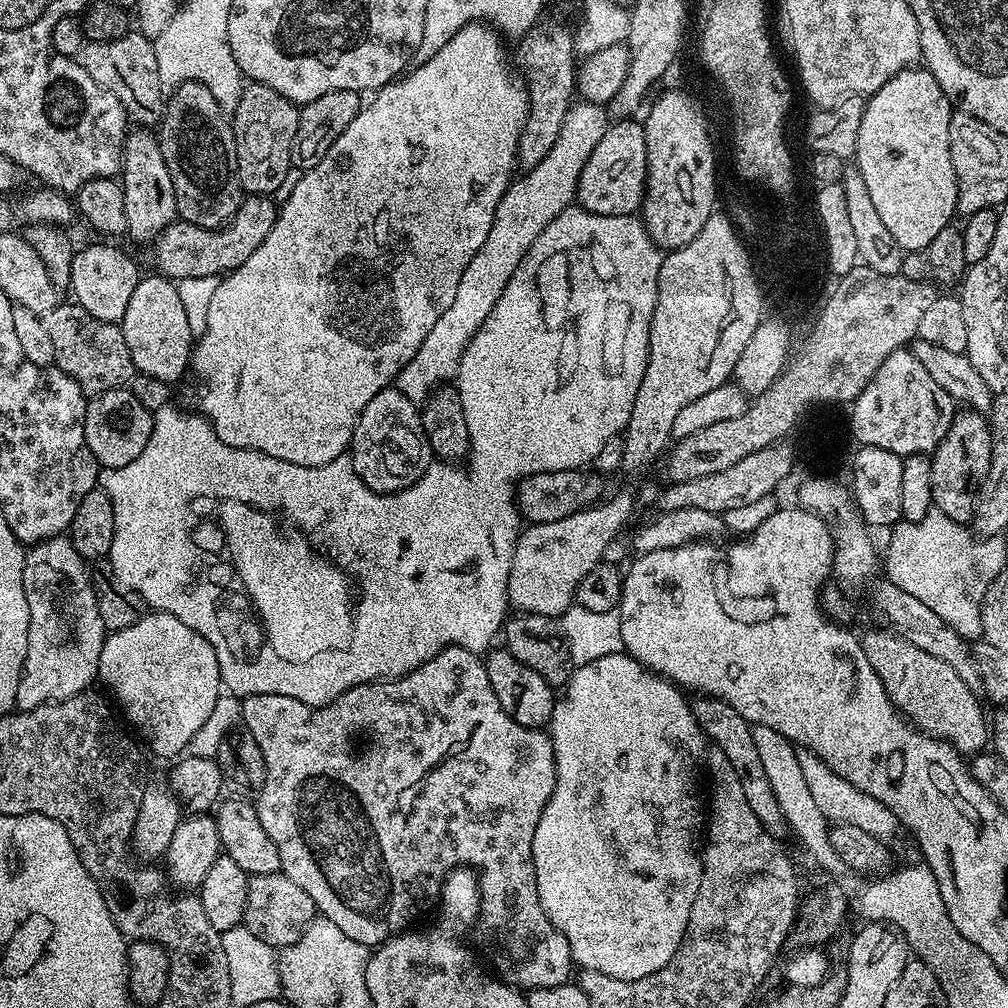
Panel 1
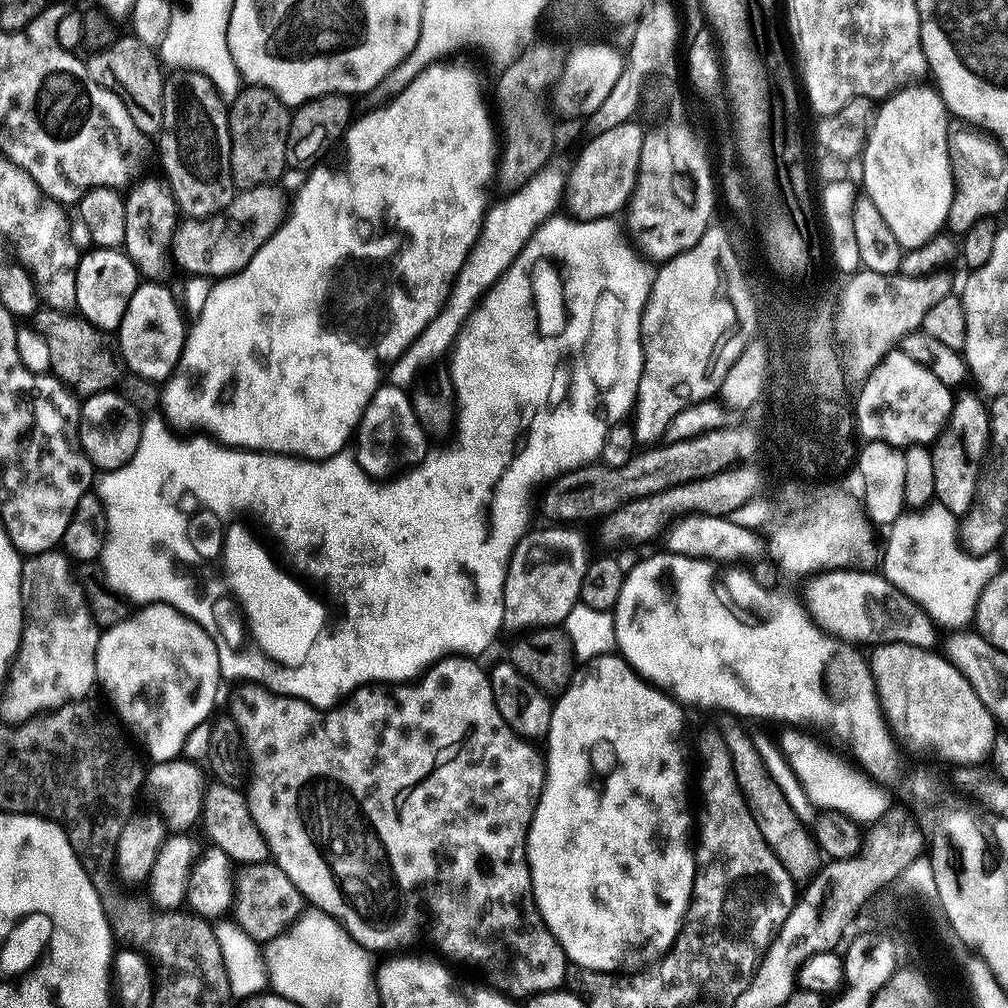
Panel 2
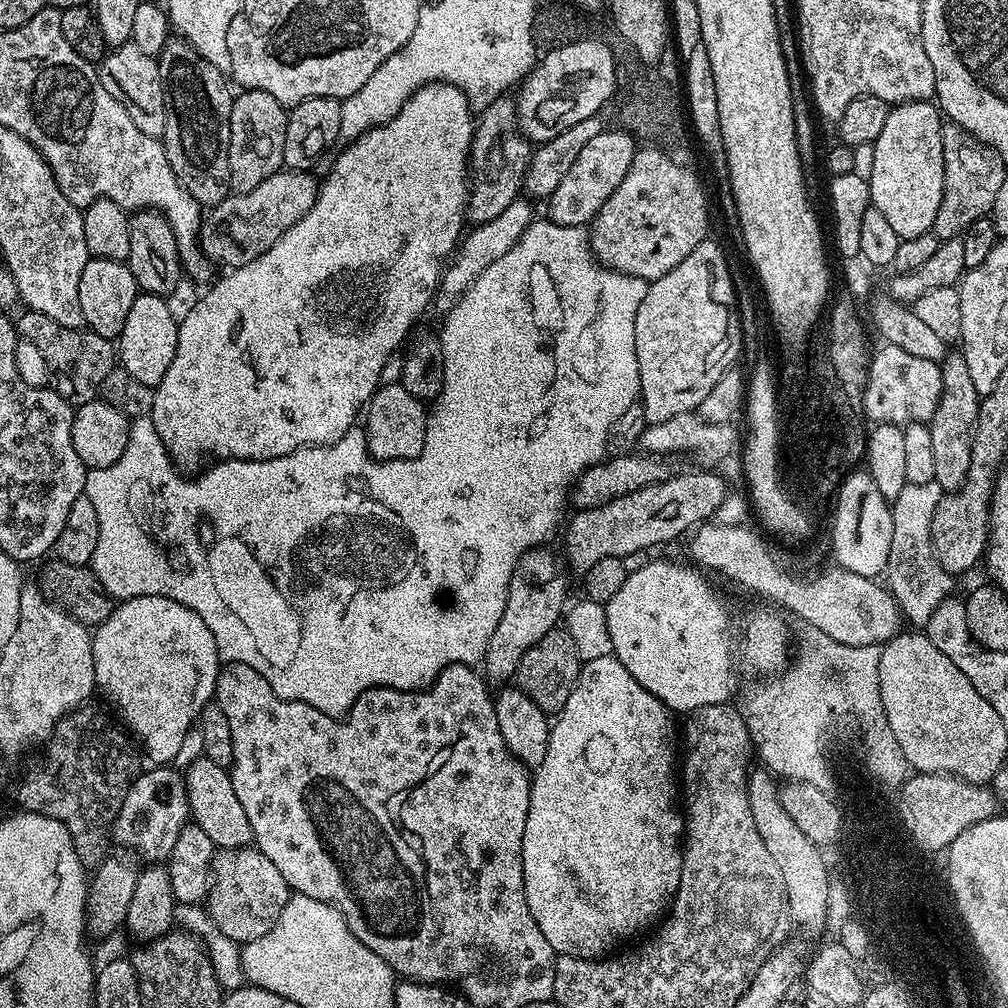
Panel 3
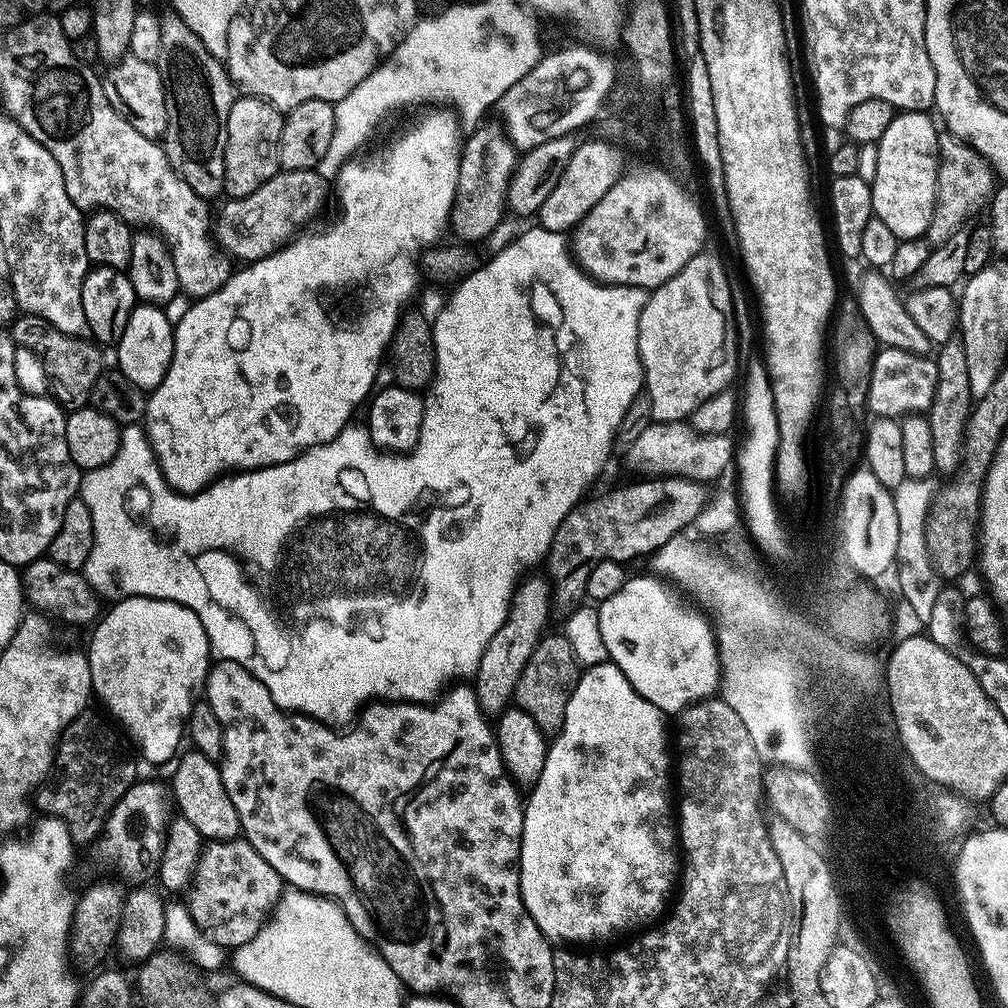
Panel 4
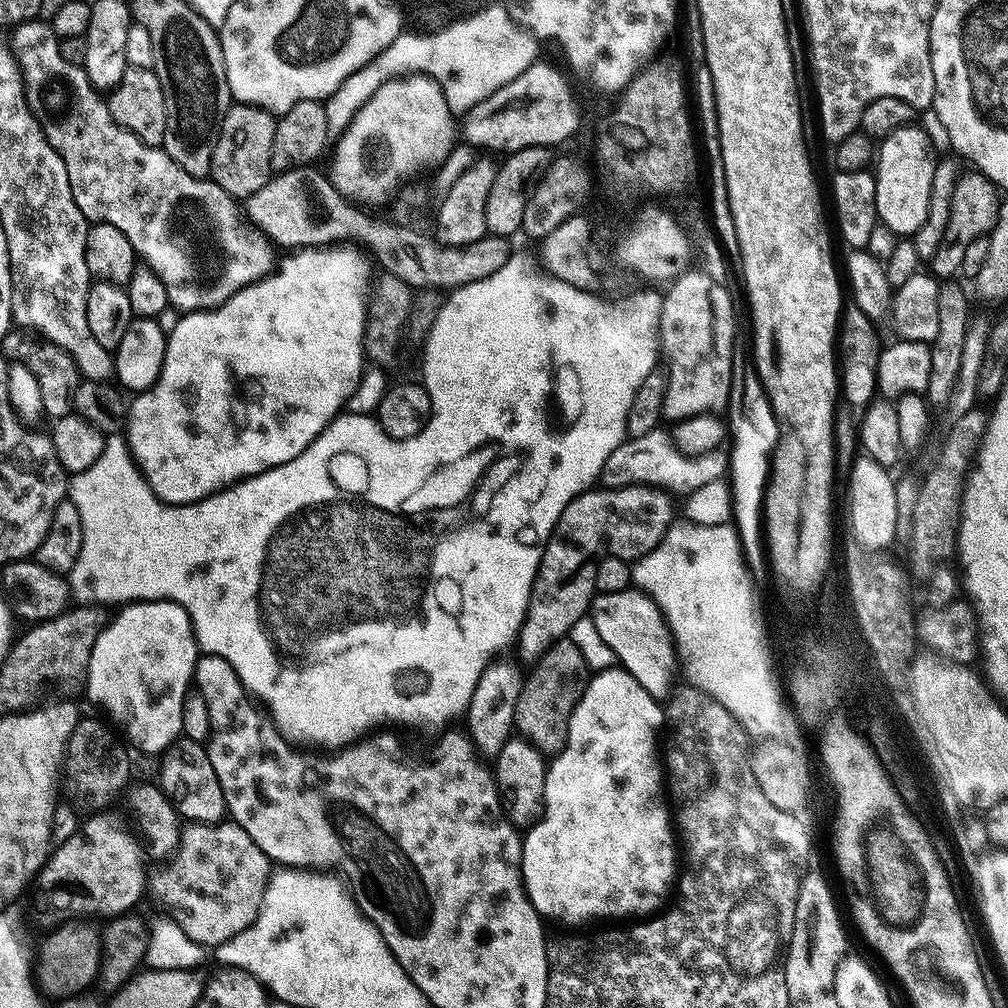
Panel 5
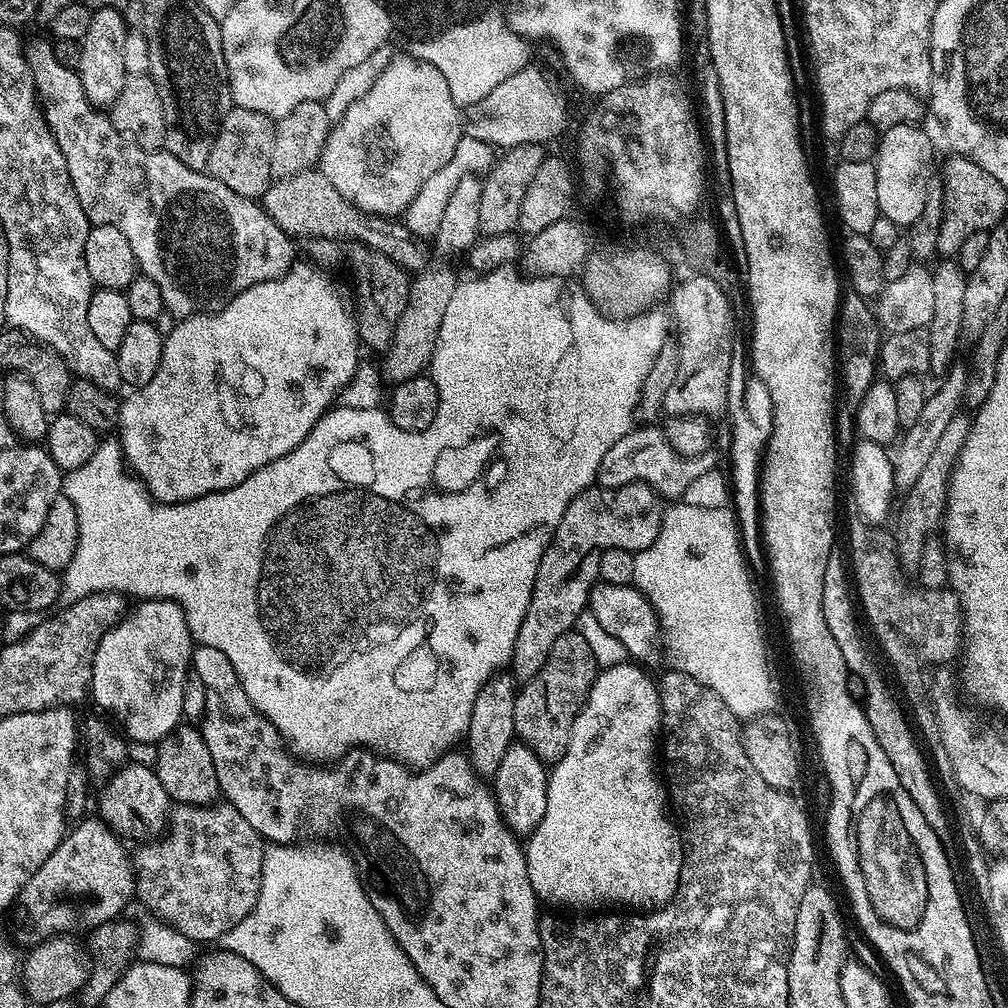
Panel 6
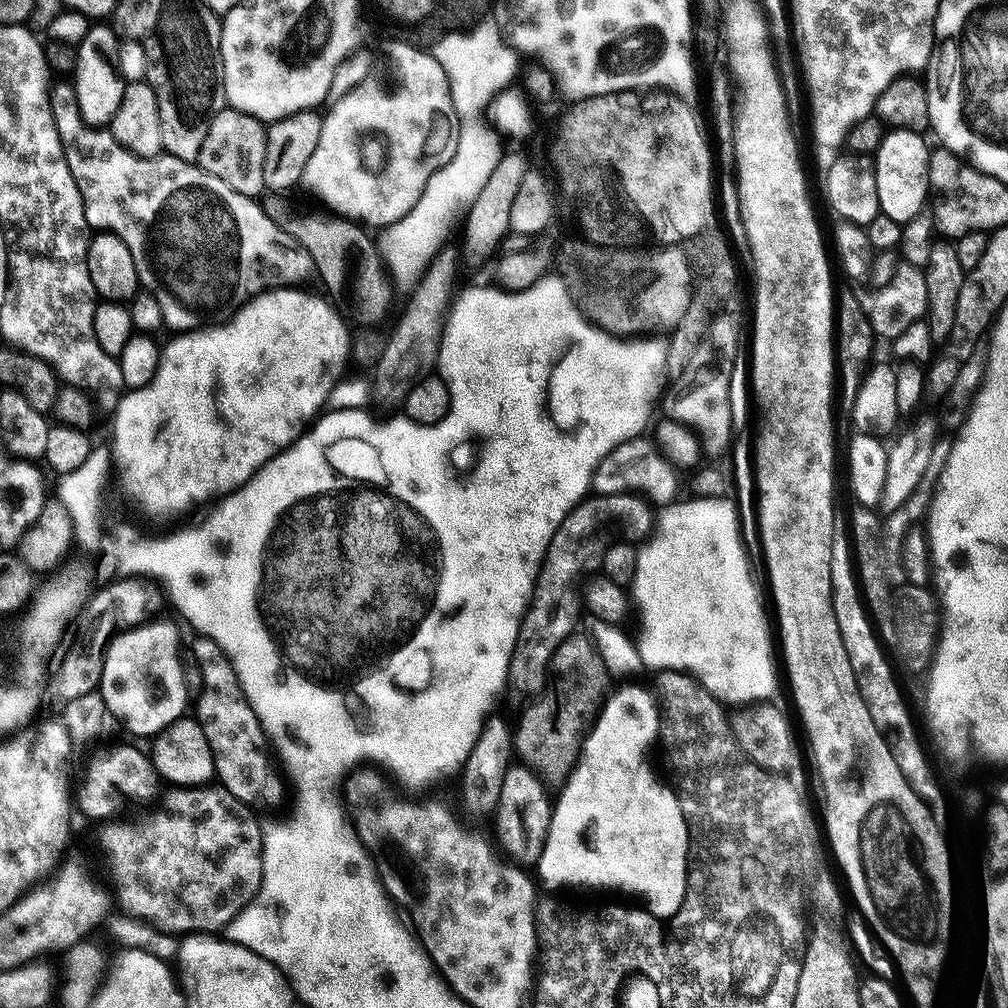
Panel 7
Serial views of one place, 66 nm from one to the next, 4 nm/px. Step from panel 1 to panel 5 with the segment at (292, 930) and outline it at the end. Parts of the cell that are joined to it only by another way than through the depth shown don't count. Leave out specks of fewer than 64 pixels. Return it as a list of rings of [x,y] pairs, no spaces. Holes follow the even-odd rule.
[[[235,822],[189,823],[181,827],[180,844],[171,857],[168,868],[160,868],[146,880],[153,896],[164,908],[172,908],[171,919],[194,940],[203,946],[215,946],[234,938],[254,922],[262,906],[264,891],[270,875],[270,861],[250,838],[250,834]]]

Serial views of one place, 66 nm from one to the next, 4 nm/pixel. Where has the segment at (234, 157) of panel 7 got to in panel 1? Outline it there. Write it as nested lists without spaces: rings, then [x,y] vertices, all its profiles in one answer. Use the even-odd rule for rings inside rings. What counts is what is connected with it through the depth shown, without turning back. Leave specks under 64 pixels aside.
[[[249,83],[238,98],[238,106],[230,113],[230,123],[234,134],[234,150],[236,151],[236,177],[240,179],[240,187],[248,194],[273,194],[284,184],[292,167],[292,143],[296,140],[300,108],[287,100],[278,90],[270,90],[265,84]]]

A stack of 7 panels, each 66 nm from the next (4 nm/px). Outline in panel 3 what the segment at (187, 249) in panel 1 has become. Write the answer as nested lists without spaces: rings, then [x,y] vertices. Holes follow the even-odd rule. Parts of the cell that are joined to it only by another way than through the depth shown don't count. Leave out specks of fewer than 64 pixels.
[[[281,170],[266,182],[254,186],[249,192],[237,192],[225,196],[221,204],[211,209],[212,216],[205,215],[200,225],[200,246],[205,256],[215,257],[216,235],[219,234],[232,248],[240,252],[228,252],[224,260],[228,266],[239,266],[256,259],[274,242],[282,238],[290,226],[294,226],[314,206],[318,180],[308,170]]]

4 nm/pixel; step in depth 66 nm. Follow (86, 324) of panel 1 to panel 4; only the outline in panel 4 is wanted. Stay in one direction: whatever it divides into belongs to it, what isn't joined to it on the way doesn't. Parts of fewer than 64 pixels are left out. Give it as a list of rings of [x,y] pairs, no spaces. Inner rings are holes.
[[[31,317],[32,328],[27,324],[27,319],[15,321],[15,335],[21,336],[21,341],[26,342],[27,347],[36,353],[36,357],[42,362],[46,374],[50,377],[50,392],[57,404],[65,413],[73,412],[85,407],[89,403],[88,398],[92,394],[92,387],[97,387],[102,373],[105,371],[104,356],[99,347],[91,339],[78,336],[67,336],[56,328],[50,327],[42,318]]]

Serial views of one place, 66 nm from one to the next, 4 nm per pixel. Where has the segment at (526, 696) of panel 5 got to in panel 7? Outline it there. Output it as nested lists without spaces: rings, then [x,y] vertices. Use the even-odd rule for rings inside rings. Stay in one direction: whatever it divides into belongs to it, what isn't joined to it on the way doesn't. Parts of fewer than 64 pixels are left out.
[[[580,635],[566,637],[558,650],[554,650],[543,692],[533,699],[536,701],[514,724],[515,755],[519,763],[533,772],[545,786],[560,786],[567,781],[580,758],[585,735],[609,691],[608,667],[602,662],[600,652],[591,639],[587,635]]]

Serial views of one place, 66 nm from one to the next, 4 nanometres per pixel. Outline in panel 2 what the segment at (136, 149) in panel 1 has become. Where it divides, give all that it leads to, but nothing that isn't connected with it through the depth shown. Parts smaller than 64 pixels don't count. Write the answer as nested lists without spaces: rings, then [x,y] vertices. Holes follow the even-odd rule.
[[[161,179],[143,180],[129,187],[124,196],[126,238],[122,251],[130,258],[130,262],[134,262],[145,281],[168,282],[174,273],[172,239],[178,227],[176,199],[172,196],[172,189]]]

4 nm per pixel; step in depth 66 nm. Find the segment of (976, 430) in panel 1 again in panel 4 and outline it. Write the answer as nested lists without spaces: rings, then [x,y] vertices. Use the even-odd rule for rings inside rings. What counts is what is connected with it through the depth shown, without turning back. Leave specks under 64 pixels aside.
[[[959,338],[947,340],[939,345],[934,359],[938,370],[938,382],[932,404],[926,413],[930,422],[930,434],[934,441],[934,462],[939,471],[950,474],[960,464],[960,453],[964,446],[964,427],[972,410],[974,397],[970,394],[970,378],[966,371],[966,350]]]

